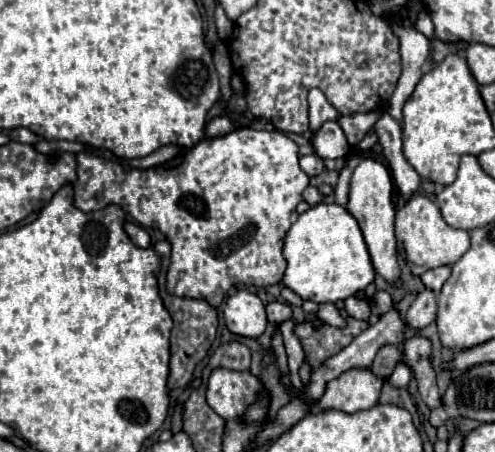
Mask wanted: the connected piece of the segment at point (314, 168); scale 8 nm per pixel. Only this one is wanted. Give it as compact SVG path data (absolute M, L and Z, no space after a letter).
M303 155L301 161L299 161L299 165L301 165L301 169L303 169L309 177L315 177L315 175L319 175L319 173L325 169L323 159L317 157L317 155Z

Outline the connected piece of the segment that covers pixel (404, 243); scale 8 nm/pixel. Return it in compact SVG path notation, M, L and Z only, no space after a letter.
M415 195L409 203L403 205L403 209L397 211L395 235L415 275L421 275L441 265L453 265L469 249L469 233L449 227L441 217L439 207L427 195Z

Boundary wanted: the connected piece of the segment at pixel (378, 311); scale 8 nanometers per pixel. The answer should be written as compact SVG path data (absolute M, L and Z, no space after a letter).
M377 291L375 297L371 299L371 311L375 315L379 315L379 317L385 315L391 307L393 307L393 301L391 301L391 297L389 297L387 291Z

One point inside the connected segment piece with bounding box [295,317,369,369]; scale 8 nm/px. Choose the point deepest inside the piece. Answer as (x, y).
(319, 344)

